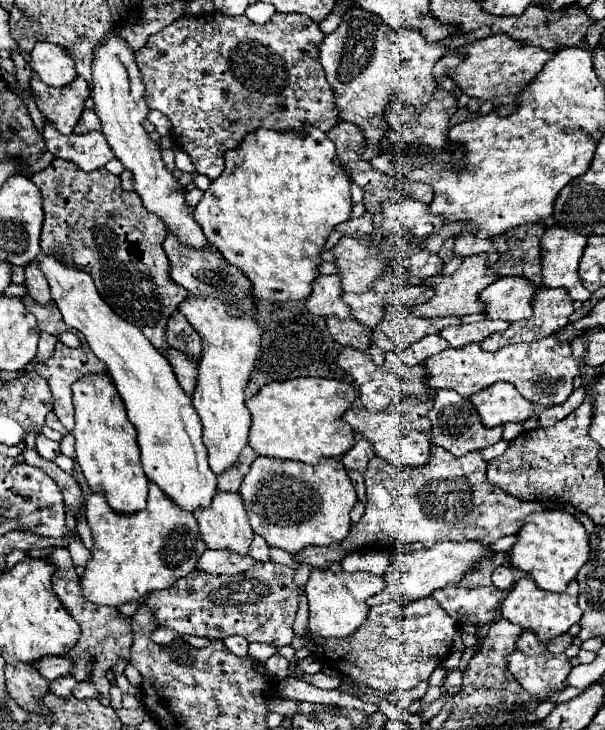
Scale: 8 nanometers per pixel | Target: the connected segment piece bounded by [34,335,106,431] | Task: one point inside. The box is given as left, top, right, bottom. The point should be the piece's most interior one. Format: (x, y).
(68, 365)

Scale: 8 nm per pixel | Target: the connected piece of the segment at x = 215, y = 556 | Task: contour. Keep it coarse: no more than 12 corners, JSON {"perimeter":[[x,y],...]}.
{"perimeter":[[206,551],[198,569],[236,575],[258,561],[234,551]]}

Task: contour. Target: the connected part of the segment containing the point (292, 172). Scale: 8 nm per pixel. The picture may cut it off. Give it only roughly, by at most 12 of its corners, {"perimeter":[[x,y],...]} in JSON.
{"perimeter":[[256,129],[194,219],[256,299],[308,299],[354,207],[326,133]]}

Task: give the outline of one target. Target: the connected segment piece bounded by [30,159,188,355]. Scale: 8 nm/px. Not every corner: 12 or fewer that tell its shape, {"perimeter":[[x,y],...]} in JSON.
{"perimeter":[[54,159],[42,253],[92,275],[166,355],[188,291],[164,223],[104,167]]}

